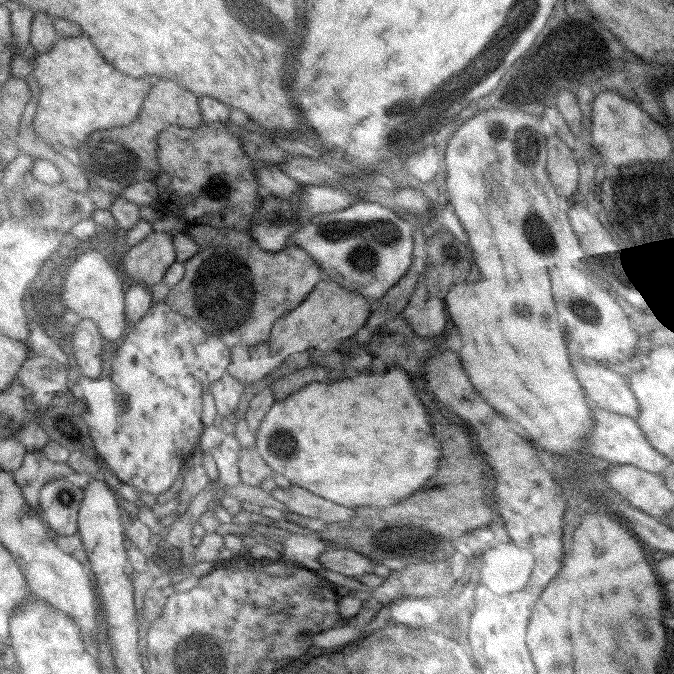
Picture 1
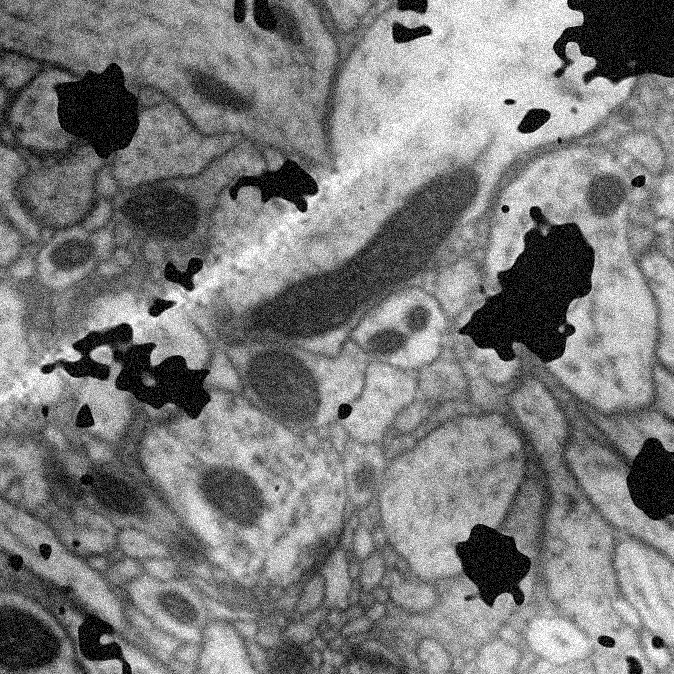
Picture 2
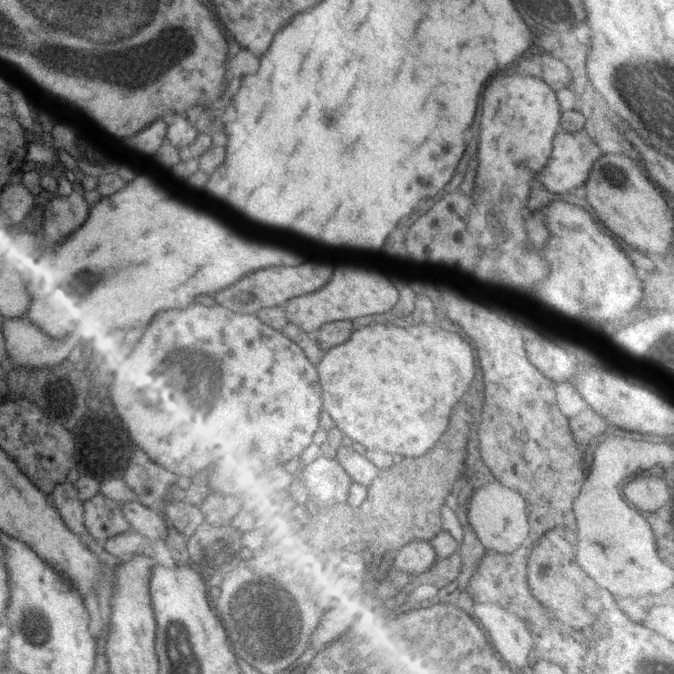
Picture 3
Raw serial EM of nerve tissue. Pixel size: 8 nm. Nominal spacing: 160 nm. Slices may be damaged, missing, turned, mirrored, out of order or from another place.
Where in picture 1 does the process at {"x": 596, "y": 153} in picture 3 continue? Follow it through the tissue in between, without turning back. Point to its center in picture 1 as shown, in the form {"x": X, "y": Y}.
{"x": 619, "y": 132}

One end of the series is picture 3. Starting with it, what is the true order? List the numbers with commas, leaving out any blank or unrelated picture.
3, 2, 1

